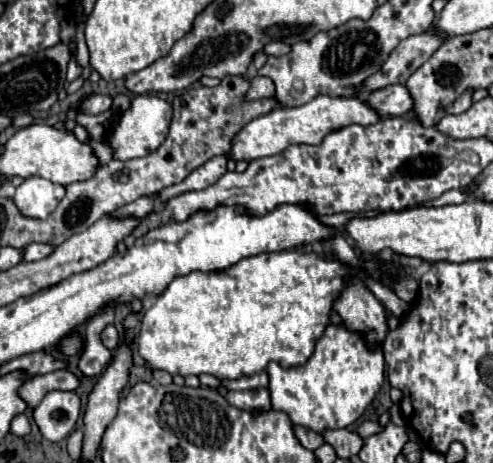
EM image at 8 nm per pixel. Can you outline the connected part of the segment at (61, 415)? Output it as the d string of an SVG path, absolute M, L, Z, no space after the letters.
M48 392L34 408L34 420L42 436L60 442L70 436L80 416L80 398L76 392Z

